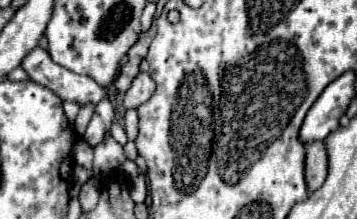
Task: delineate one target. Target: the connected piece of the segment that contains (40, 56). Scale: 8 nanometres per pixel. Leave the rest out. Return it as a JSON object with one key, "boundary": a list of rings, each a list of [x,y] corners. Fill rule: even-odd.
{"boundary":[[[35,47],[25,55],[21,67],[27,71],[29,79],[51,89],[61,101],[75,101],[79,107],[87,103],[99,103],[105,97],[105,89],[85,75],[77,75],[55,61],[43,47]]]}

